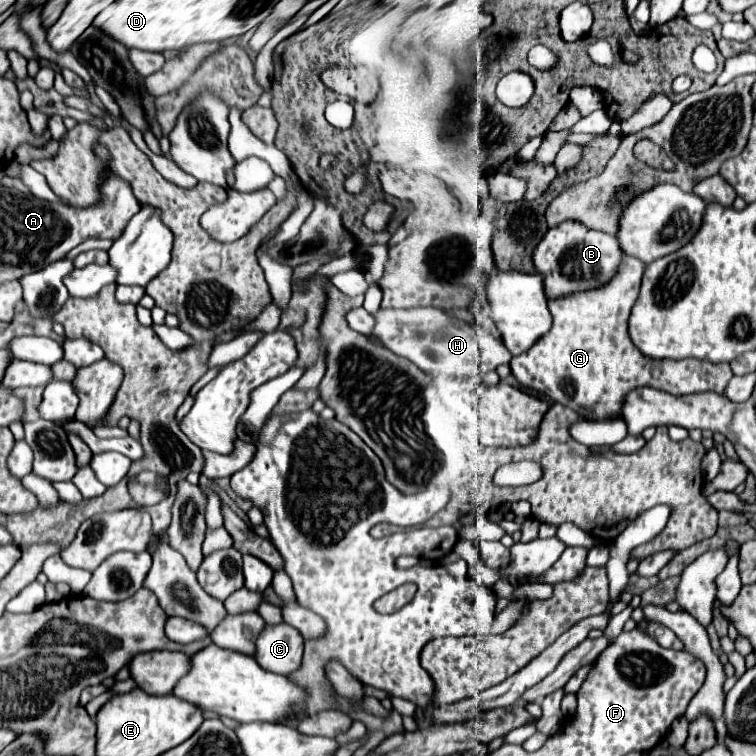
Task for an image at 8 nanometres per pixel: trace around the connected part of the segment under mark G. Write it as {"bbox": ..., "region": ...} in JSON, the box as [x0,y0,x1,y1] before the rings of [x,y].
{"bbox":[511,255,733,419],"region":[[[625,255],[621,259],[621,265],[617,273],[599,289],[589,289],[581,293],[563,295],[559,299],[551,299],[549,311],[553,317],[553,327],[545,337],[541,337],[531,349],[511,359],[513,363],[513,375],[523,387],[531,387],[539,393],[549,395],[553,401],[563,403],[579,413],[583,413],[585,419],[609,419],[611,415],[621,415],[621,405],[627,395],[627,391],[637,387],[653,387],[671,395],[689,395],[689,393],[703,393],[703,391],[715,391],[723,393],[727,381],[733,377],[731,367],[727,363],[711,363],[701,359],[649,359],[645,357],[629,339],[627,335],[627,319],[631,315],[631,307],[637,301],[641,277],[645,271],[645,263]]]}

